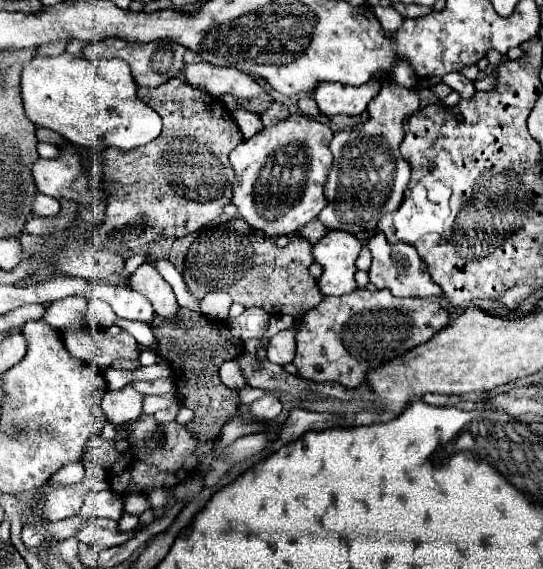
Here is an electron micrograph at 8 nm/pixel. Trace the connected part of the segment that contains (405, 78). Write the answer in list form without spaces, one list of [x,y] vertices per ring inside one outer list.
[[[401,60],[393,70],[391,70],[391,80],[393,82],[397,82],[399,86],[405,86],[405,88],[411,88],[411,86],[415,86],[417,84],[417,76],[415,76],[415,72],[413,72],[413,68],[409,66],[409,62],[407,60]]]

